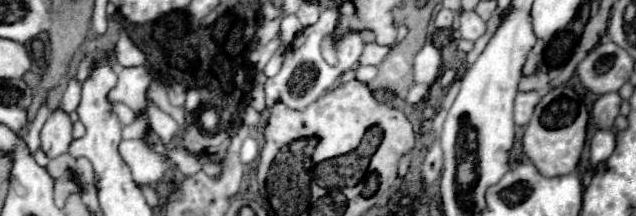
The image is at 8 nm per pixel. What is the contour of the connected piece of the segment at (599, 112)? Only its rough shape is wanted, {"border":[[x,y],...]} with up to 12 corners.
{"border":[[606,93],[592,107],[598,129],[612,129],[620,95]]}

